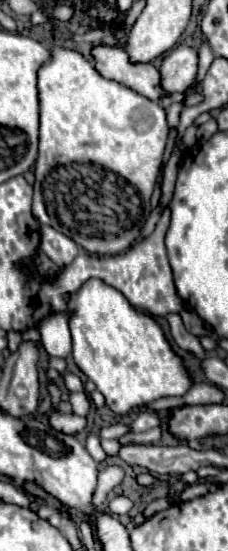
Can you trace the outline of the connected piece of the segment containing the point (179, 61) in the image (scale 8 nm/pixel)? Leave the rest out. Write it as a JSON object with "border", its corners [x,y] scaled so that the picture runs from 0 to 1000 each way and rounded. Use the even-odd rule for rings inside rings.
{"border":[[[781,83],[728,98],[702,120],[702,156],[719,167],[816,167],[860,142],[868,94],[833,83]]]}

